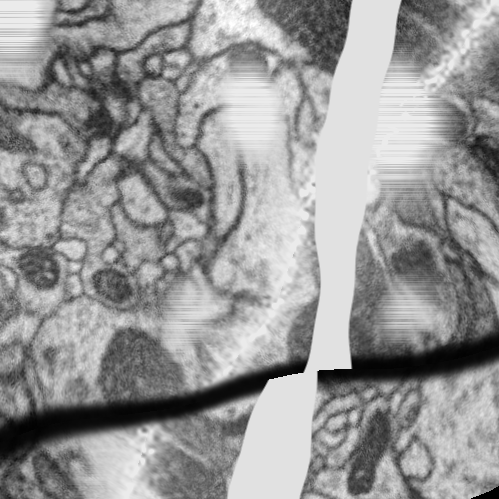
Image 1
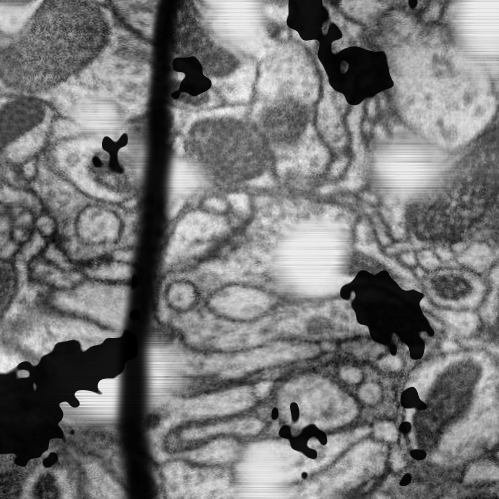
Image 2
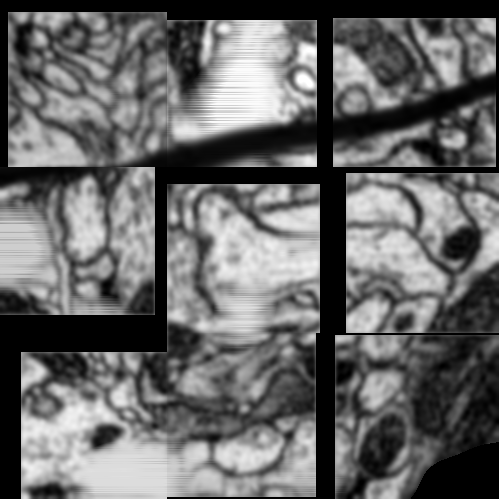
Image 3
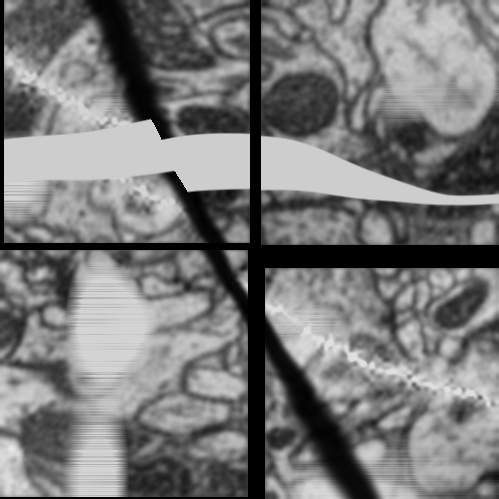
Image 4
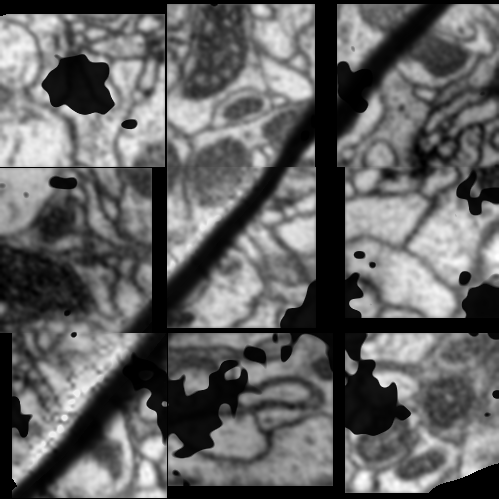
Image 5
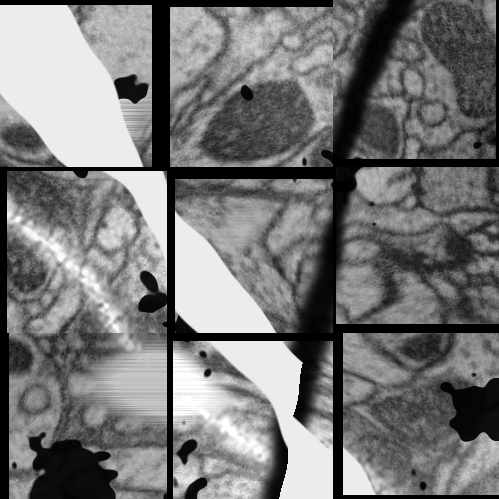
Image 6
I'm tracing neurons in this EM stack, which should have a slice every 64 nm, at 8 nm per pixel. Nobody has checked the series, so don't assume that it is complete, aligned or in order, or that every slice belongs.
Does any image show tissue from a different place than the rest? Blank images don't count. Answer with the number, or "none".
none

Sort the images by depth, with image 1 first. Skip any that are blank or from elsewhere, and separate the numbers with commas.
1, 3, 6, 4, 5, 2

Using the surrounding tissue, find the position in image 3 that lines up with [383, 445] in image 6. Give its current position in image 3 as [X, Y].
[448, 367]

